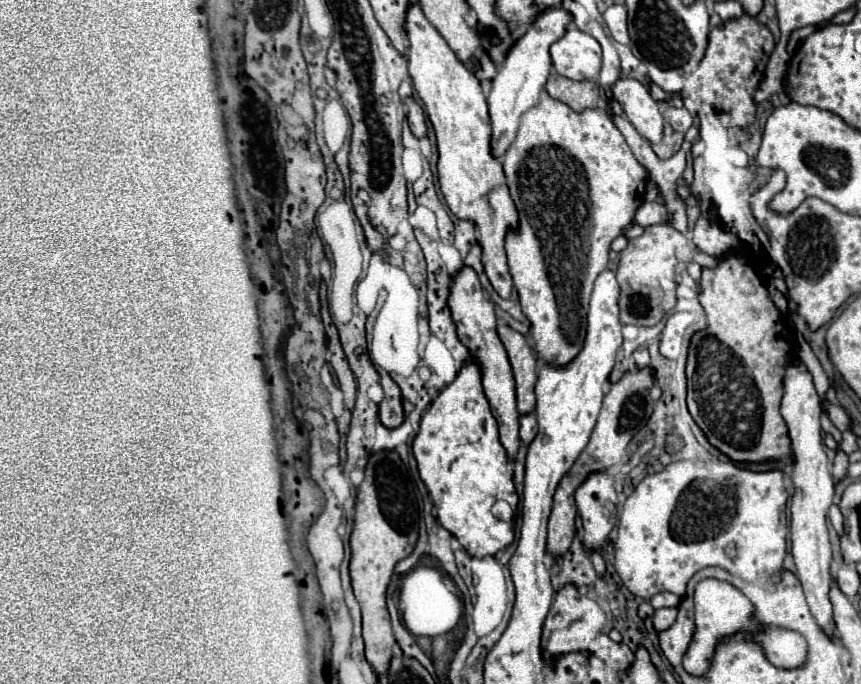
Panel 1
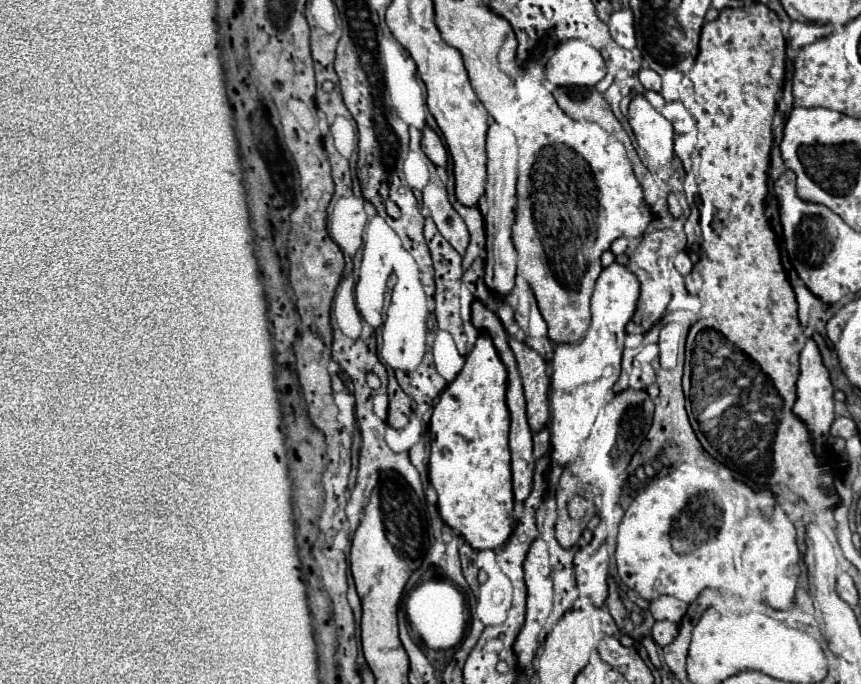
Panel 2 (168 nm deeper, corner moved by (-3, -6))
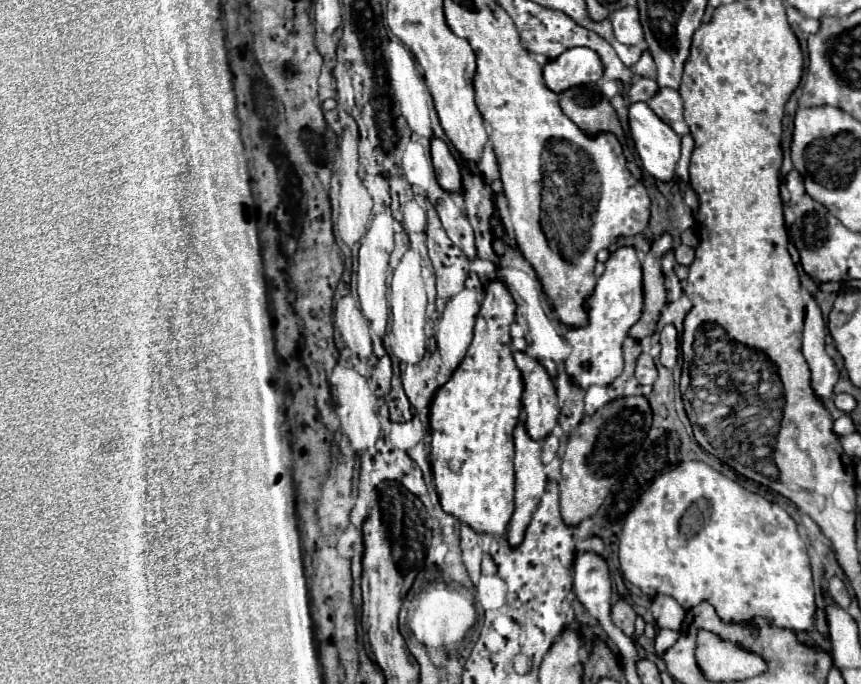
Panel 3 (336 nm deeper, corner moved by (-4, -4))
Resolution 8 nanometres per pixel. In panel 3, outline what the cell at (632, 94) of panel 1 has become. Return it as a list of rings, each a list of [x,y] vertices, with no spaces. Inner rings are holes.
[[[634,102],[628,110],[628,118],[630,118],[630,132],[632,132],[632,140],[638,152],[638,158],[644,166],[644,170],[654,176],[656,180],[662,182],[670,182],[674,178],[674,170],[680,158],[680,138],[678,134],[674,134],[674,130],[670,126],[666,126],[644,102]]]

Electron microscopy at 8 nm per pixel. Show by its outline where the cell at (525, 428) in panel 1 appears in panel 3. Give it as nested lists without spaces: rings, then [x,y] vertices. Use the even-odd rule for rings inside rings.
[[[548,436],[542,440],[542,462],[550,464],[558,456],[558,438]]]

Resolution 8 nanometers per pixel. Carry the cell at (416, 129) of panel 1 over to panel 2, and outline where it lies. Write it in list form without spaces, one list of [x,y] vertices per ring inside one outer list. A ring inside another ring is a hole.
[[[423,126],[421,130],[421,150],[427,154],[427,158],[433,162],[433,164],[441,164],[445,166],[447,162],[447,152],[443,148],[443,142],[441,138],[437,136],[437,132],[429,126]]]

